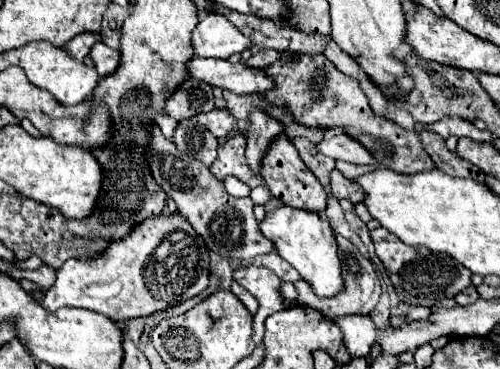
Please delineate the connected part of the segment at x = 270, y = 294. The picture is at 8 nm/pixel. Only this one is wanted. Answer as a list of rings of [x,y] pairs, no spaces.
[[[253,265],[239,267],[233,273],[233,279],[239,285],[243,285],[247,291],[251,291],[259,301],[259,311],[253,321],[255,323],[253,325],[253,341],[259,347],[261,339],[263,339],[263,319],[285,309],[283,295],[279,293],[281,279],[267,267],[253,267]]]

